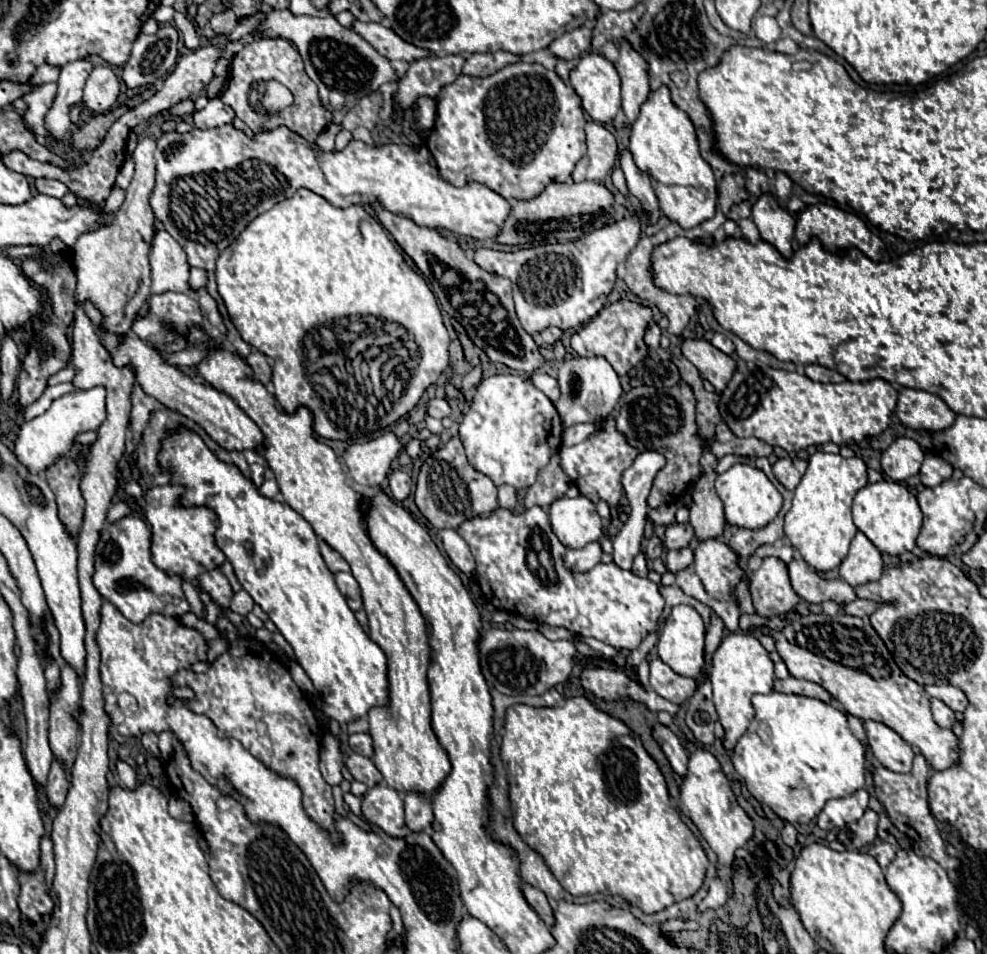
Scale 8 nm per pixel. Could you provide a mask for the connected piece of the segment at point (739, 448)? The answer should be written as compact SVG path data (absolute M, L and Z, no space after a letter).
M724 423L716 427L716 437L712 443L712 453L722 459L728 453L738 453L738 455L748 455L748 457L762 457L770 455L772 447L766 443L746 443L746 439L738 439Z

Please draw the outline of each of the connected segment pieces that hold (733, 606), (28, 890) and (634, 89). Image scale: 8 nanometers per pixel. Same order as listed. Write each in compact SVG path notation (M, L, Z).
M706 539L700 541L698 547L694 549L694 561L690 563L690 567L674 573L676 575L676 585L690 597L698 599L700 603L708 605L712 611L716 611L726 629L730 633L737 632L739 629L740 611L738 611L738 601L734 595L734 587L738 585L738 581L742 579L742 569L738 567L738 557L734 555L734 551L718 539Z
M46 835L42 839L40 867L32 873L18 873L18 883L22 889L18 905L24 921L38 923L44 915L52 915L54 909L54 901L50 897L52 879L54 879L54 853L52 853L52 841Z
M620 41L620 57L616 69L622 77L622 109L628 117L628 125L634 123L638 117L640 105L648 99L650 85L648 85L648 63L630 47L630 41Z

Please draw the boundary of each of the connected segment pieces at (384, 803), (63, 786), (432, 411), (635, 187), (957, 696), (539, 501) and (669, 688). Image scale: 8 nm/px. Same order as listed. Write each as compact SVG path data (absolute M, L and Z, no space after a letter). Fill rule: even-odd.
M376 785L362 799L362 813L366 821L378 825L386 835L406 837L410 829L404 823L404 801L400 801L398 791Z
M52 761L52 767L50 767L50 773L48 773L48 779L46 779L46 787L44 787L48 803L52 807L60 809L64 805L68 787L70 787L70 783L68 783L64 767L58 761Z
M430 399L428 401L428 415L436 417L436 419L444 419L450 415L450 405L446 403L446 399Z
M624 149L618 157L620 161L620 169L624 171L626 175L626 185L628 185L628 191L638 197L640 205L650 213L650 223L656 223L658 217L660 217L660 209L658 209L658 199L654 195L654 189L650 185L650 179L644 171L640 171L636 165L634 165L634 159L630 155L628 149Z
M930 685L930 687L924 687L924 689L926 689L928 697L940 699L952 711L964 711L966 705L968 705L966 695L958 687L952 687L952 685Z
M554 455L550 463L544 469L540 469L536 483L528 487L524 505L526 507L540 505L542 509L548 509L554 499L562 497L568 491L568 487L570 487L570 477L562 471L560 457Z
M652 659L648 665L650 665L650 685L660 697L680 705L694 695L694 691L696 691L694 679L688 679L688 677L674 673L660 659Z

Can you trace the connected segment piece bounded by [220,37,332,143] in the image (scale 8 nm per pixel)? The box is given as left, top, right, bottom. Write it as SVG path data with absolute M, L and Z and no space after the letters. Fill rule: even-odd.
M260 37L254 43L246 45L240 53L236 53L234 59L232 59L232 65L230 65L230 77L228 77L226 89L222 91L220 99L228 107L232 107L236 117L240 117L252 131L276 129L280 125L286 125L288 129L302 135L308 143L314 143L316 137L324 131L324 127L332 123L332 113L326 111L326 107L322 107L322 101L318 99L318 87L306 75L302 57L298 55L298 49L290 41L286 41L282 37ZM270 79L280 81L294 95L294 103L290 107L278 111L278 113L258 111L250 103L250 87L252 87L252 83L270 81Z

